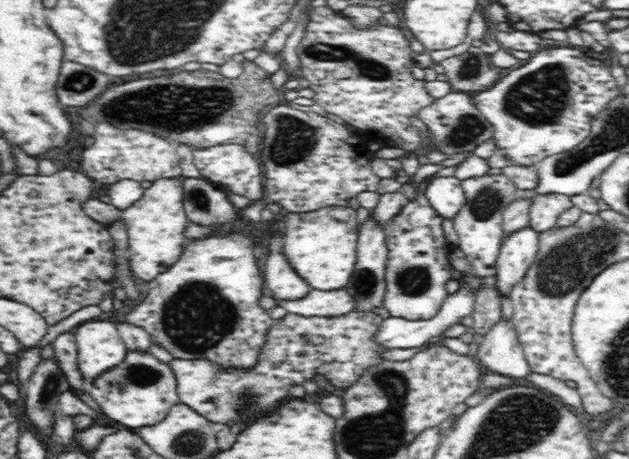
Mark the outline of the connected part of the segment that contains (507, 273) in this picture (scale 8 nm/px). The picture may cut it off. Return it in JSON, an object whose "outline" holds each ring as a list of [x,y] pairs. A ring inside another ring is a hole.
{"outline":[[[530,227],[503,240],[495,262],[495,287],[501,295],[508,297],[512,288],[522,282],[538,251],[539,233]]]}

